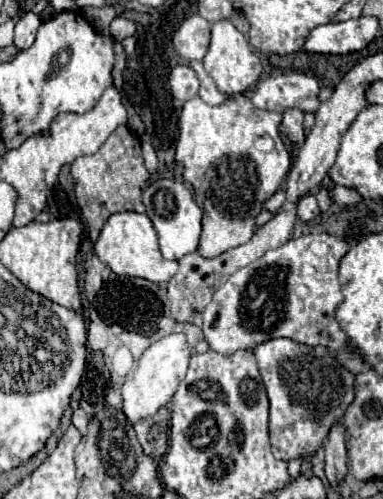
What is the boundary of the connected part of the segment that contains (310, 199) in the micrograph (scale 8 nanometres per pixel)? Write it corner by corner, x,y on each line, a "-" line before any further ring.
305,195
299,203
299,217
307,223
307,221
313,221
317,215
319,215
319,207
317,207
317,201
313,195

